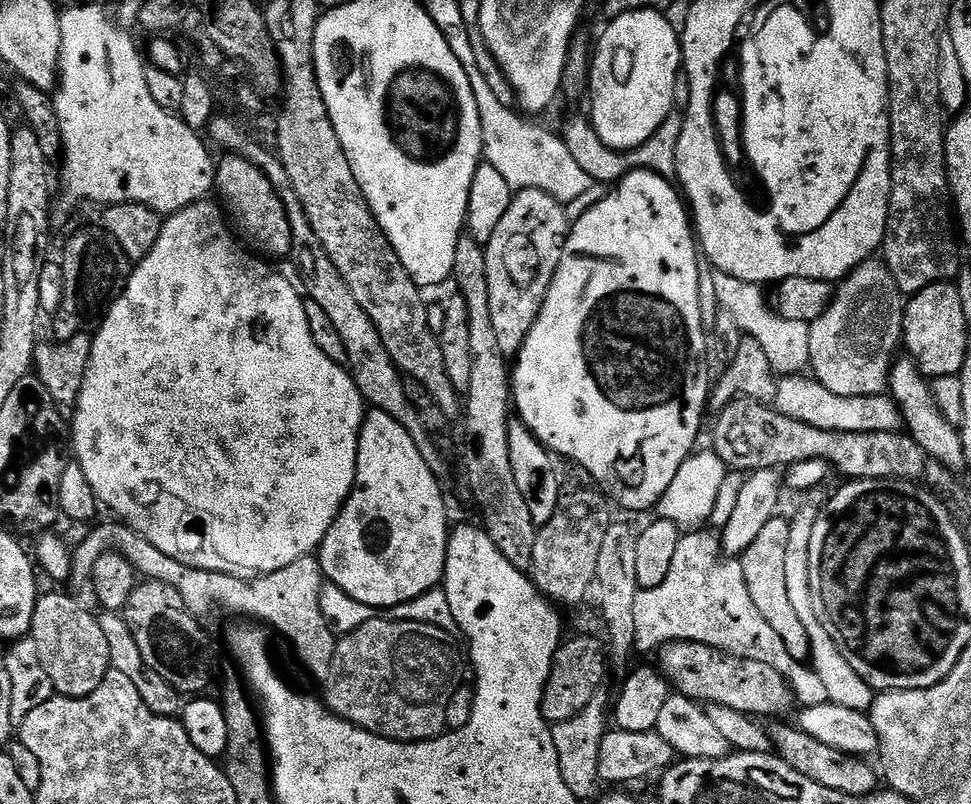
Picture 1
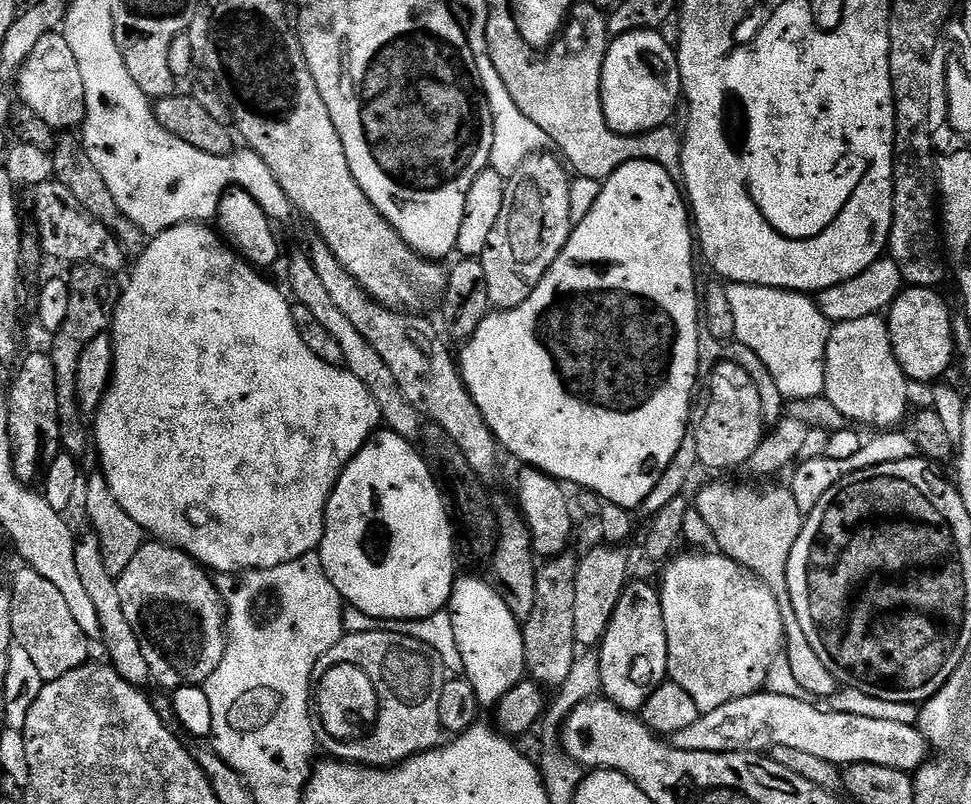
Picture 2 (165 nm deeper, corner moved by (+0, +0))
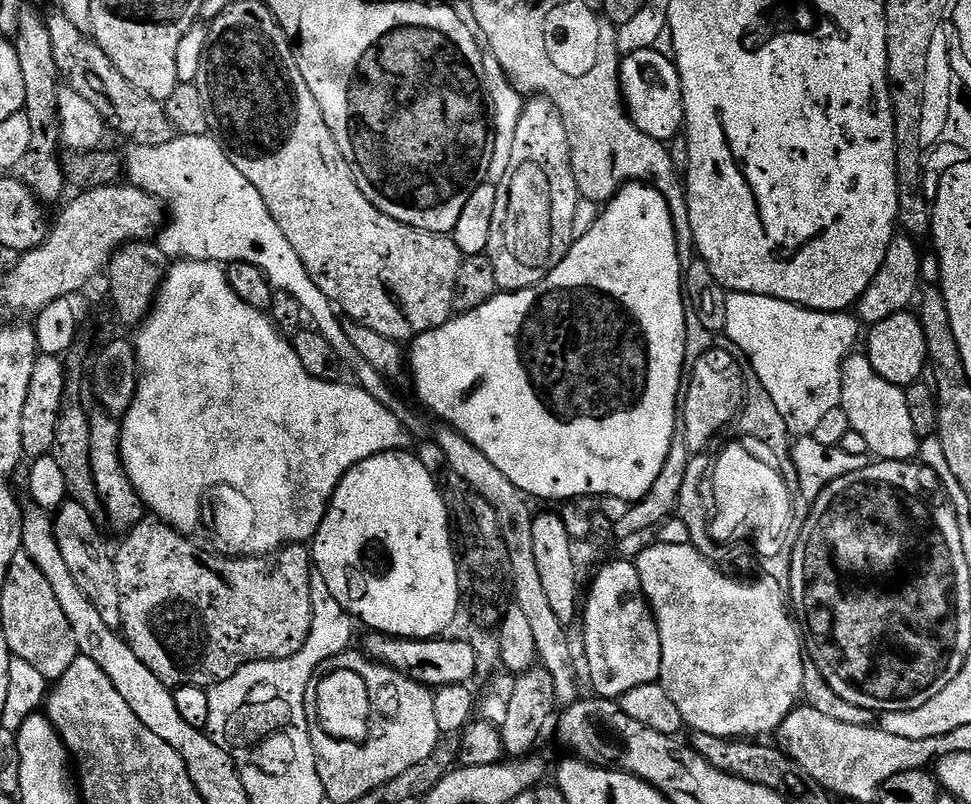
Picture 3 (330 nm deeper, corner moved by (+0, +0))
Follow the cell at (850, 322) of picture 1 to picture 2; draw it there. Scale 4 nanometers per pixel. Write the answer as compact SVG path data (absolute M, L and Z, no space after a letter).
M883 315L858 318L855 322L842 322L829 331L824 359L824 396L834 404L845 421L856 426L869 424L874 428L873 430L888 430L899 425L896 423L900 419L901 421L905 419L904 414L908 410L908 387L910 387L910 381L904 375L902 366L898 366L898 358L890 342L888 321Z

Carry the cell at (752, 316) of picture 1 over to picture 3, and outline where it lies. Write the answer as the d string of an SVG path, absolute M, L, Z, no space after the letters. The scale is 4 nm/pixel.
M728 292L726 296L726 326L724 332L726 336L732 339L733 345L731 344L731 347L733 349L740 348L741 353L739 352L739 355L746 361L747 367L752 368L754 374L758 374L758 382L762 382L762 386L766 386L766 394L770 394L774 406L778 406L778 411L782 413L782 422L786 422L789 433L796 438L812 435L812 432L818 427L818 421L828 411L840 407L844 361L853 355L855 348L852 347L855 346L856 339L860 336L860 328L862 329L861 321L855 315L849 314L848 312L819 312L818 310L810 310L797 304L791 304L785 300L779 300L778 298L759 296L758 294L746 294L745 292Z

